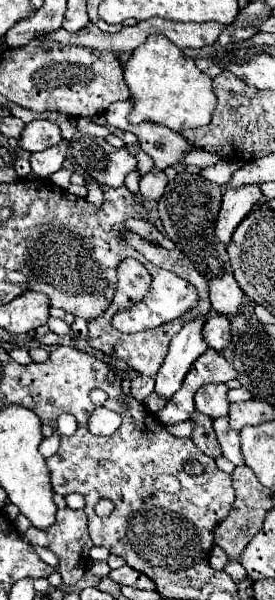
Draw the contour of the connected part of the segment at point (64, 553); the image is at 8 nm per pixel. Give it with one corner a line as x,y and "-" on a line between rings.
58,509
56,513
56,523
50,525
48,529
38,529
38,527
30,527
26,531
26,539
34,545
40,545
40,547
46,547
50,551
54,551
60,559
60,565
58,565
58,571
62,573
62,579
64,583
78,583
84,573
86,573
86,567
90,563
90,549
92,549
92,539
88,535
88,519
86,519
86,513
82,509
74,511
74,509

